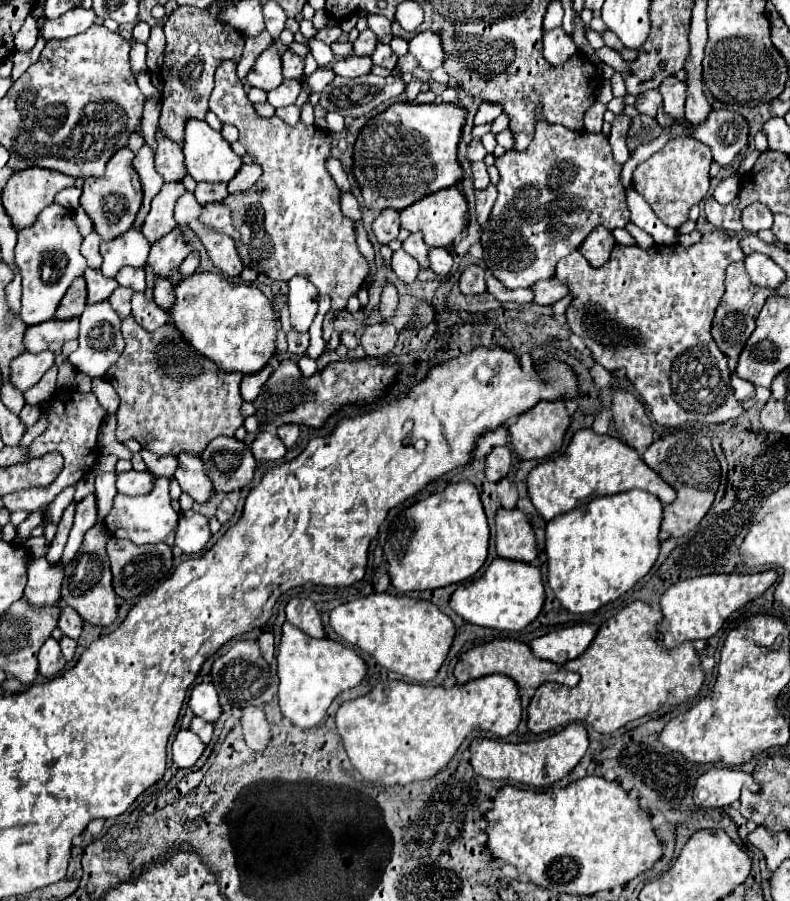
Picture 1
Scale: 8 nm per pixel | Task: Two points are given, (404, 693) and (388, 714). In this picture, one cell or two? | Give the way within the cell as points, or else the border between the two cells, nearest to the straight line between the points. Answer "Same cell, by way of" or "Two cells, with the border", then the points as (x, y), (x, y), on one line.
Same cell, by way of (409, 704)

